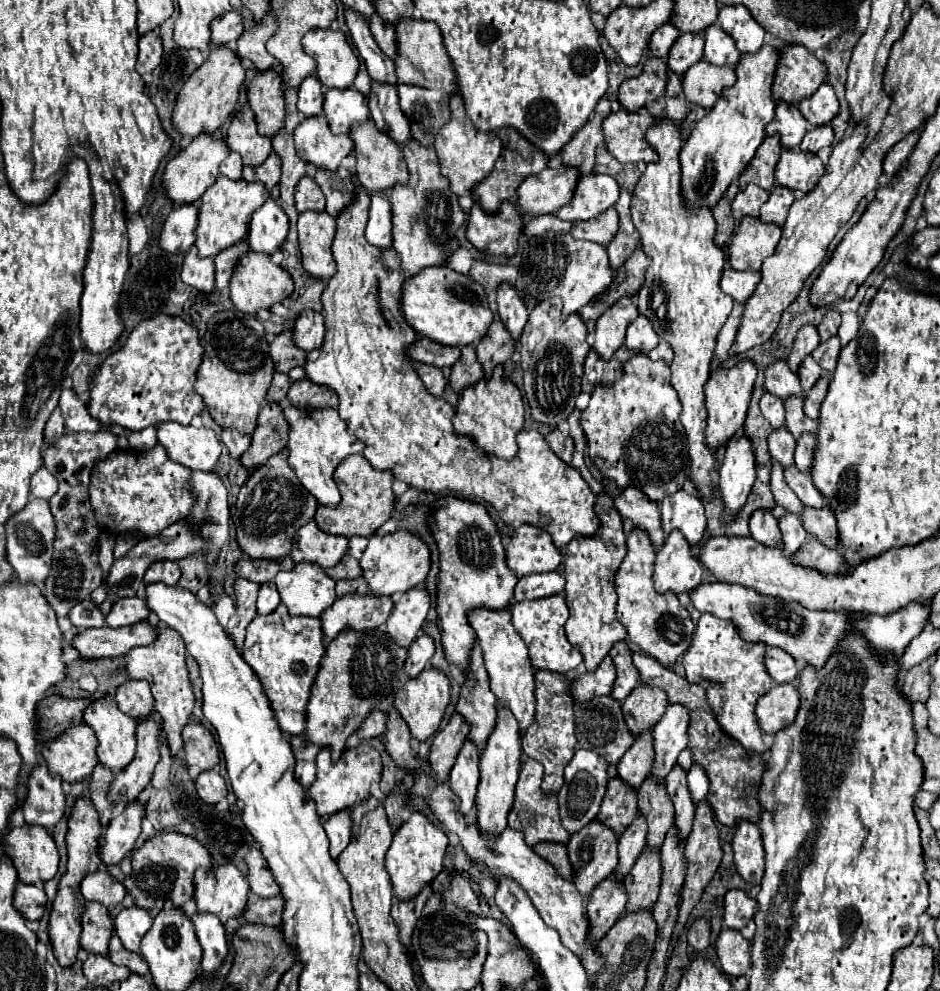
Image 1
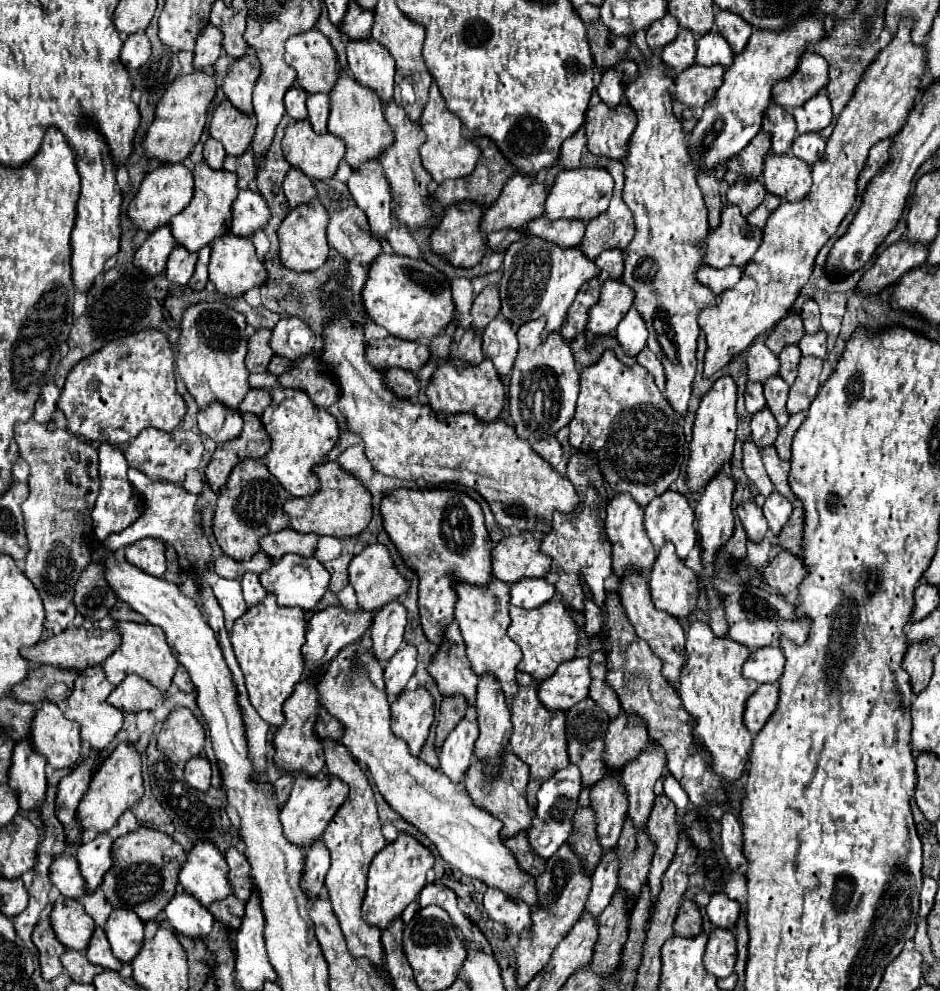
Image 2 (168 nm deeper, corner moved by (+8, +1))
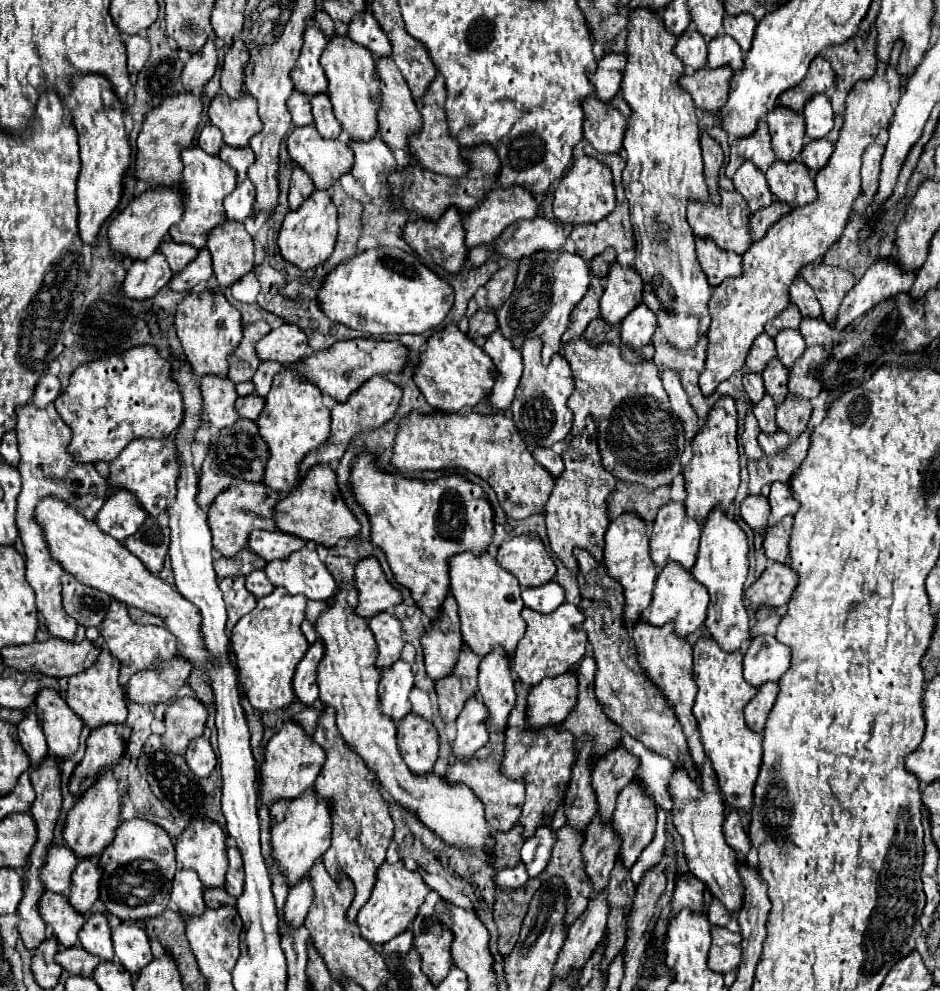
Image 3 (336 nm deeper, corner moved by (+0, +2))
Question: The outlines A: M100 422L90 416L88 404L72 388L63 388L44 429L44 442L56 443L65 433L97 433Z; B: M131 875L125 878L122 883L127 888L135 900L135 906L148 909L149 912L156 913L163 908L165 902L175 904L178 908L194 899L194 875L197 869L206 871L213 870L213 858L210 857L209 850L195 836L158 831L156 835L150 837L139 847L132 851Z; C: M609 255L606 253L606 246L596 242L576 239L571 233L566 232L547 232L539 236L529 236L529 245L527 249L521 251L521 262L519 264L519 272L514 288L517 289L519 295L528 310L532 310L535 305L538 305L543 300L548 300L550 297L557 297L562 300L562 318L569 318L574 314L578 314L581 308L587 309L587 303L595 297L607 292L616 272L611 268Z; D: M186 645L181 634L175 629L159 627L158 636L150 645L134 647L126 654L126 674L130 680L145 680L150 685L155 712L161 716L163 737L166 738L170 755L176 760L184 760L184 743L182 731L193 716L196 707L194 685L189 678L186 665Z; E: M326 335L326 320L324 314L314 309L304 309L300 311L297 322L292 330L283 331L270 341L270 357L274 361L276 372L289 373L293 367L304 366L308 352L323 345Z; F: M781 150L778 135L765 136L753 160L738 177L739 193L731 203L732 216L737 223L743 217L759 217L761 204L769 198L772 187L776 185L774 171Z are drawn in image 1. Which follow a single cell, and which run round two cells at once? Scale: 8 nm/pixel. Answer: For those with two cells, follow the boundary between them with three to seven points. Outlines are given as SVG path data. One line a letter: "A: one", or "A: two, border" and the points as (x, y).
A: one
B: one
C: one
D: one
E: two, border (293, 329), (292, 336), (294, 342), (307, 352)
F: two, border (739, 190), (749, 183), (753, 183), (769, 192)

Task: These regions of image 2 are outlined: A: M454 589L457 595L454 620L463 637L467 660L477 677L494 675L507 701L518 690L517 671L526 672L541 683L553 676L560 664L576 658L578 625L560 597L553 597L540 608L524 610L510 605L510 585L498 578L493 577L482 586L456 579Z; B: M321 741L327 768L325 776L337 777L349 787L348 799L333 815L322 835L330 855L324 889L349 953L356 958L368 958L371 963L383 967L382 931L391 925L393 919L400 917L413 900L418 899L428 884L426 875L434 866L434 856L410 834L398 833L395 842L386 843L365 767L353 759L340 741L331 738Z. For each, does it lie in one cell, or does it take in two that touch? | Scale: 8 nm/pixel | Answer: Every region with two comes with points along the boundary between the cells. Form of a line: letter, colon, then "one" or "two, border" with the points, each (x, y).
A: two, border (510, 605), (510, 623), (506, 633), (521, 653), (520, 660), (516, 666), (518, 670)
B: two, border (386, 843), (370, 861), (366, 889), (360, 907), (361, 918), (381, 931)

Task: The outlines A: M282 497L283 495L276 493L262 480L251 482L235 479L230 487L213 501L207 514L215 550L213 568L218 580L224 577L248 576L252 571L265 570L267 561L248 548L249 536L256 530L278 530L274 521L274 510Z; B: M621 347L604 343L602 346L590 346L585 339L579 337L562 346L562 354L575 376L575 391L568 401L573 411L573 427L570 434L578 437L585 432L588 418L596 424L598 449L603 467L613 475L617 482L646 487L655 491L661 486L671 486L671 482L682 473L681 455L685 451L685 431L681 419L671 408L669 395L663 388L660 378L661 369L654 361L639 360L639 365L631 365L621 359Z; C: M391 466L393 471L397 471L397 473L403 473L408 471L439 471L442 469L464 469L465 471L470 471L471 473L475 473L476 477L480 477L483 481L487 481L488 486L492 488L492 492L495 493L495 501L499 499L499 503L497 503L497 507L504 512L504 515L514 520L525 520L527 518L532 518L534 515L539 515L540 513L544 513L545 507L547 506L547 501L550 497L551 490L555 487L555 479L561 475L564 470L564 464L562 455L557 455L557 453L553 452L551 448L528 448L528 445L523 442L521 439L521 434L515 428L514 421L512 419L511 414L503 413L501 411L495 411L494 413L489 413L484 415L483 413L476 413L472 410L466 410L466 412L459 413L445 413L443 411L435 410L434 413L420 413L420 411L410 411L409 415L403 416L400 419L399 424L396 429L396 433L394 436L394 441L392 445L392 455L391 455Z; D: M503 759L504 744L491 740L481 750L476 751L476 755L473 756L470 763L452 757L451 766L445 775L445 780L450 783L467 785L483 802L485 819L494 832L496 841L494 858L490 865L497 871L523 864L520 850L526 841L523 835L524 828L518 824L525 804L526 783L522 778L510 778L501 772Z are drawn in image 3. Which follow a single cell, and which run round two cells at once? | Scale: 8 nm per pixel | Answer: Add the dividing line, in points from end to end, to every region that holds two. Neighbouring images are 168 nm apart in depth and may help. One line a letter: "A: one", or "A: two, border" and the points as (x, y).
A: two, border (247, 548), (245, 547), (233, 556), (225, 556), (219, 552), (215, 553)
B: one
C: two, border (531, 449), (532, 456), (555, 478)
D: two, border (518, 824), (507, 831), (494, 832)

